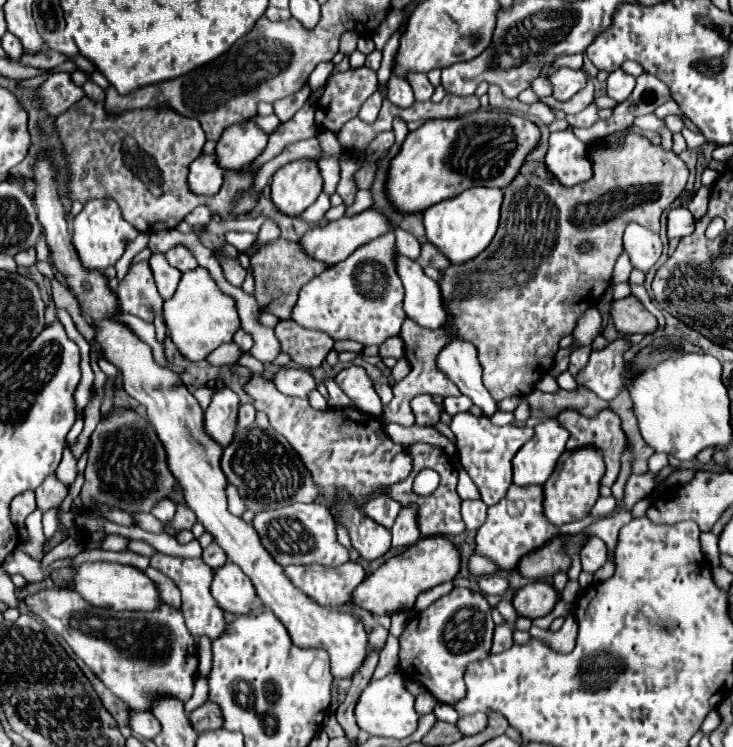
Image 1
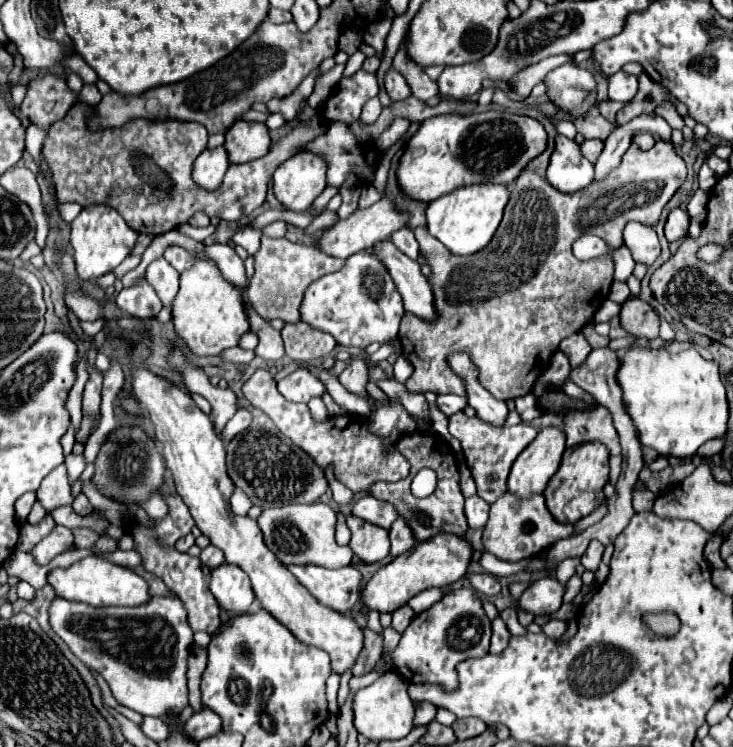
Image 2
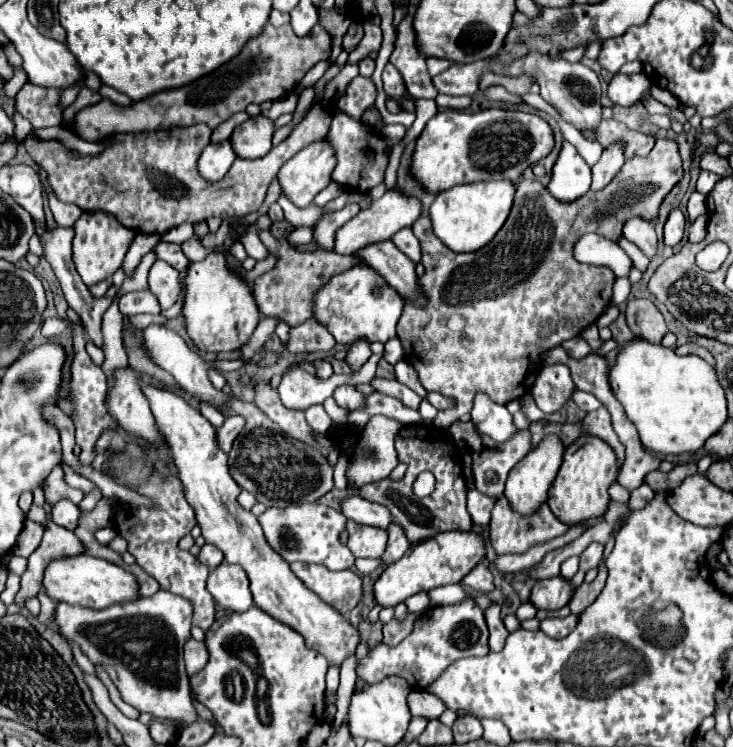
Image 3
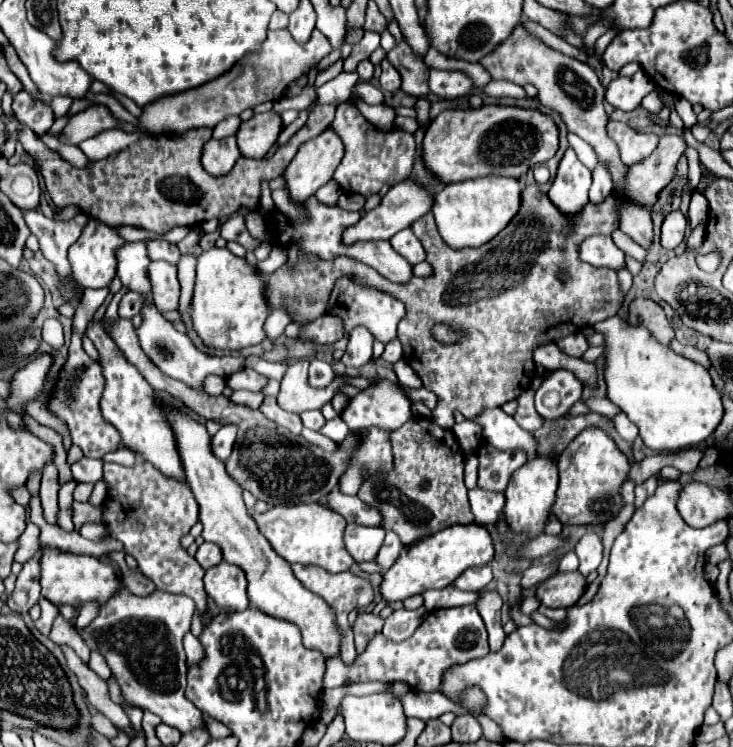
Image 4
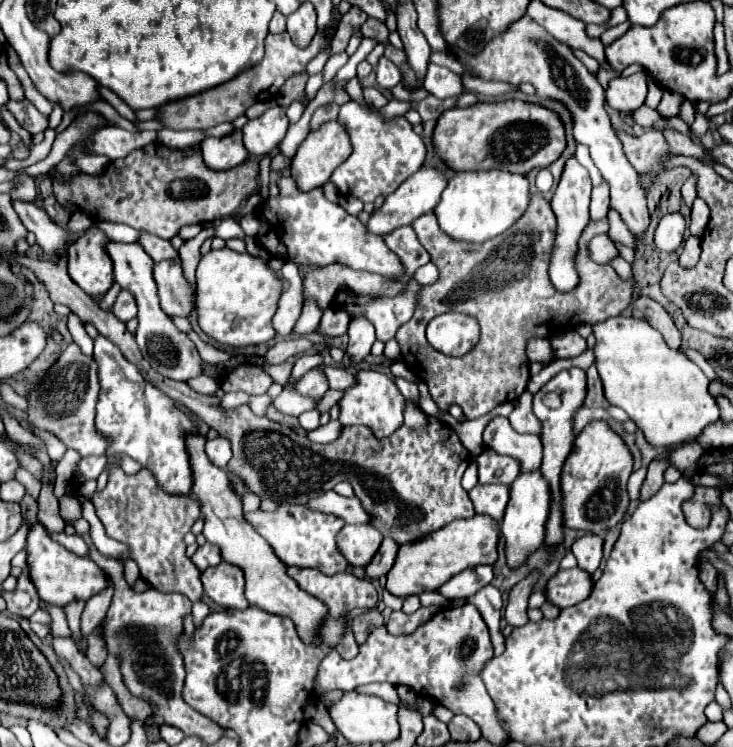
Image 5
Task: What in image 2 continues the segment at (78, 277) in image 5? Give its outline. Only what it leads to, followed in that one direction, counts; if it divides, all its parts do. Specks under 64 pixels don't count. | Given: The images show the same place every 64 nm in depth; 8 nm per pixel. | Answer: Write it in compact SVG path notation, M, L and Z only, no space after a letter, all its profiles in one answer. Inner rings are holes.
M106 204L86 206L78 214L78 218L72 220L72 236L70 236L78 276L82 280L92 280L114 270L132 252L136 238L138 232L134 232L128 224L124 224L124 218L112 206Z

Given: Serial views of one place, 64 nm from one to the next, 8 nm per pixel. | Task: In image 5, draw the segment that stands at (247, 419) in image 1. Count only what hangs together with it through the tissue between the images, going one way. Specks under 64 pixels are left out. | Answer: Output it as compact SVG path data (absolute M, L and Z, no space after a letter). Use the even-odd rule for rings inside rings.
M218 436L214 440L208 440L206 442L206 454L208 458L212 458L212 462L220 468L224 468L232 456L230 452L230 440L224 438L224 436Z

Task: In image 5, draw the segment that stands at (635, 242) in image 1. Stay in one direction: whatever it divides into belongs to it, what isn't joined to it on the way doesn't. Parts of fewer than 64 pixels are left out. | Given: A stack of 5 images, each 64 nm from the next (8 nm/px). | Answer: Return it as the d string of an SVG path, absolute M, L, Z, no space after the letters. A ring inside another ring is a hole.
M528 16L520 18L512 24L502 36L496 36L478 56L468 56L464 52L456 52L456 56L476 70L482 80L502 80L514 86L530 82L540 98L558 100L572 114L572 134L580 144L590 148L590 156L600 170L600 174L610 184L610 200L612 208L620 214L632 236L642 238L650 226L650 214L646 208L646 194L638 186L638 172L630 166L622 152L622 144L610 124L608 112L604 108L604 88L598 78L588 72L588 68L570 52L570 48L558 42L554 36L548 36L544 28L540 28Z

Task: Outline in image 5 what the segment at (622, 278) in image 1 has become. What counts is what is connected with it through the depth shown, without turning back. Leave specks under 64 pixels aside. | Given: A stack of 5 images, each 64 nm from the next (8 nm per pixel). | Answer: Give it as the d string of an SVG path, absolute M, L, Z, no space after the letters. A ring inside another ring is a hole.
M598 234L590 240L588 244L588 256L596 264L610 264L614 258L618 258L618 248L614 242L608 238L608 234Z

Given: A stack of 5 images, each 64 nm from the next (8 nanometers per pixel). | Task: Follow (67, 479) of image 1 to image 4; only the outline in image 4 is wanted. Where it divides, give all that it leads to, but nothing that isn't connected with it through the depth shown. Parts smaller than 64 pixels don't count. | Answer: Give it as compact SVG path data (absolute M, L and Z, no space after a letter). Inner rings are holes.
M108 288L84 292L82 301L78 304L73 317L72 342L70 342L70 350L68 350L68 362L66 362L66 366L60 374L60 380L54 386L50 400L48 400L50 410L68 422L72 442L82 448L86 458L102 458L106 452L116 448L116 442L120 440L118 430L112 428L112 424L106 422L100 412L100 396L104 392L102 366L100 366L100 362L94 362L82 348L82 338L84 338L88 320L92 319L96 310L104 304L106 296L108 296Z

